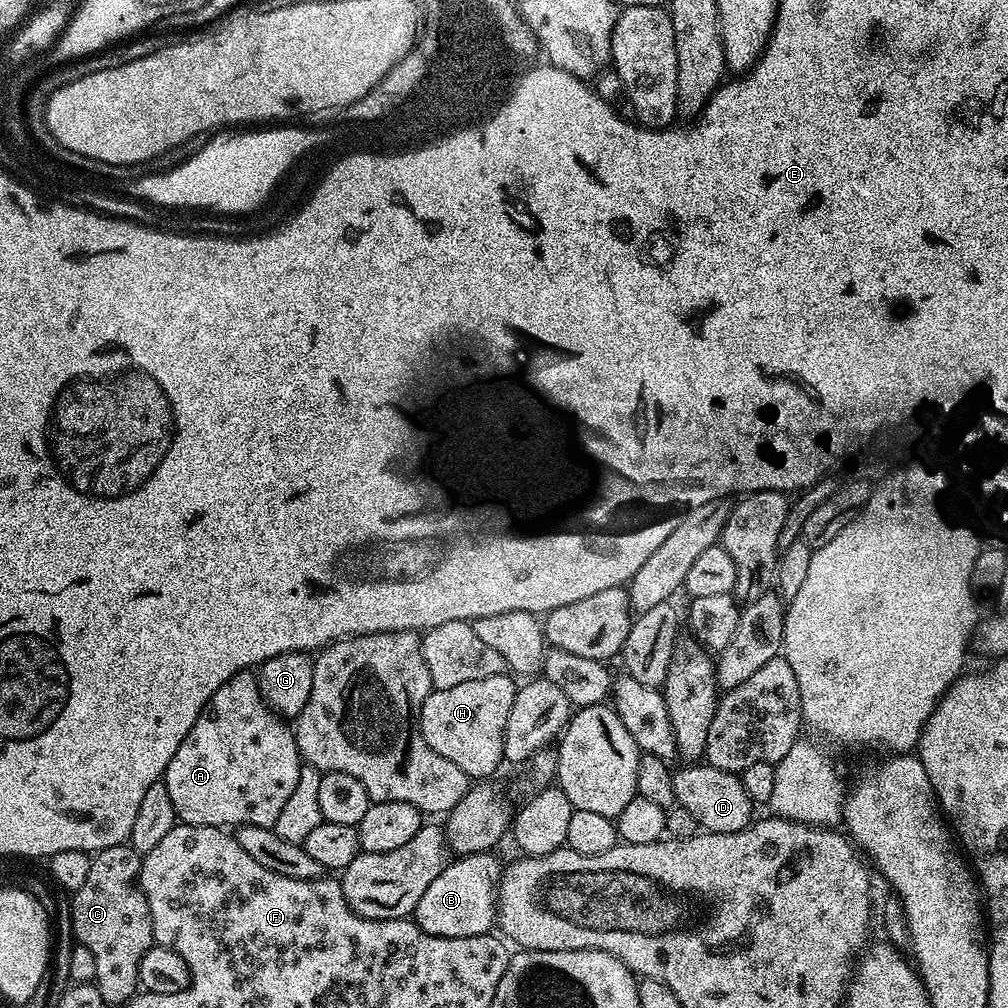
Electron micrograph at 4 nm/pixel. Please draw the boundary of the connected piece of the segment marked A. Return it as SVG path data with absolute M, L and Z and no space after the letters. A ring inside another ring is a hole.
M251 671L239 672L238 675L231 676L225 684L218 686L218 690L214 690L214 694L208 700L207 708L200 713L194 726L190 726L190 734L186 734L186 738L182 738L182 746L178 746L174 758L170 758L162 777L166 789L169 790L170 801L172 801L176 811L177 821L181 824L205 824L211 828L224 828L229 826L228 824L232 824L231 826L249 824L263 828L272 828L276 825L278 810L282 810L282 806L286 806L286 802L290 799L290 794L294 791L294 785L298 782L298 774L302 767L300 747L296 744L293 729L289 725L287 728L284 724L287 723L281 717L268 711L268 703L262 698L257 677Z

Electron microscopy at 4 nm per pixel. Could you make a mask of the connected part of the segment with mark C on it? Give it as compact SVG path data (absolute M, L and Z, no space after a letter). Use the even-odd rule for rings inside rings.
M128 842L102 849L92 856L86 882L70 896L72 932L78 943L94 954L94 983L108 1006L127 1005L137 995L138 962L142 962L142 954L146 954L154 943L150 906L138 883L141 859L141 853Z

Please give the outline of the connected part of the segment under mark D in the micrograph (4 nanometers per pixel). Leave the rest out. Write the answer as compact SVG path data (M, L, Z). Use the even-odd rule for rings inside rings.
M696 762L691 766L684 766L688 768L676 768L672 773L672 781L674 782L674 794L676 795L676 804L679 807L685 808L686 810L690 810L690 814L694 814L694 818L700 823L701 829L705 832L737 832L738 830L742 830L743 828L748 827L749 824L753 823L754 815L752 816L752 811L754 811L754 805L752 800L746 794L746 790L742 786L742 782L740 781L739 775L734 772L727 772L726 770L722 770L721 768L715 768L714 765L709 764L707 762Z

